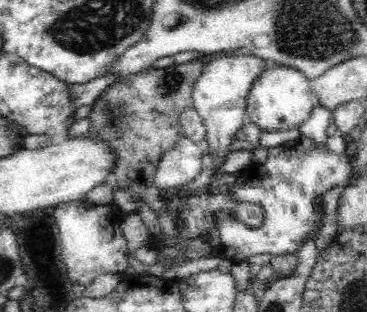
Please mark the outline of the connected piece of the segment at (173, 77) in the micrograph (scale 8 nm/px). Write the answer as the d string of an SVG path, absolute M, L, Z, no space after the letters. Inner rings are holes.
M197 57L183 64L152 67L141 74L122 77L91 104L92 110L87 116L90 119L89 133L92 137L112 141L120 155L111 175L118 189L134 191L135 188L128 188L130 182L139 186L153 185L152 176L162 154L172 150L185 136L178 110L193 106L195 79L202 72L204 61L205 58Z

